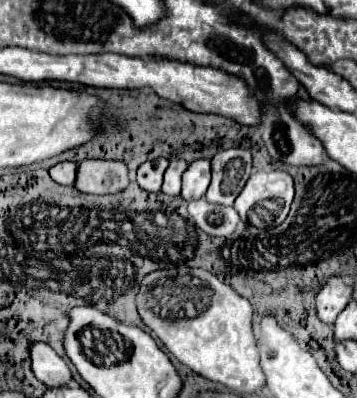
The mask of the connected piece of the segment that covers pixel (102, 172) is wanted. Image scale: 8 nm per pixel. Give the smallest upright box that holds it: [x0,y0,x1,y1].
[75,159,129,195]

